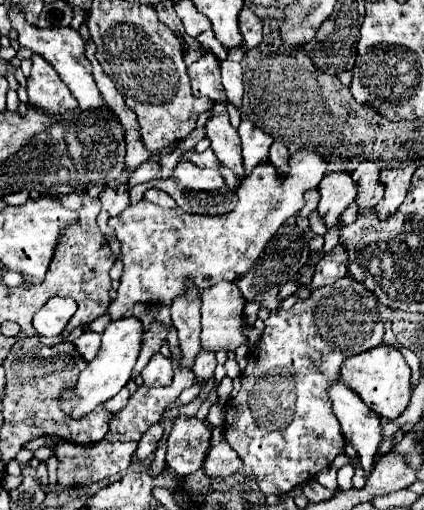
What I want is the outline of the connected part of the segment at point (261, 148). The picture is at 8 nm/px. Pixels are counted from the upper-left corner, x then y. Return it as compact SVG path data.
M243 120L239 126L241 136L241 148L243 148L243 164L245 170L251 172L257 164L269 162L269 148L273 144L273 138L259 130L253 122Z

